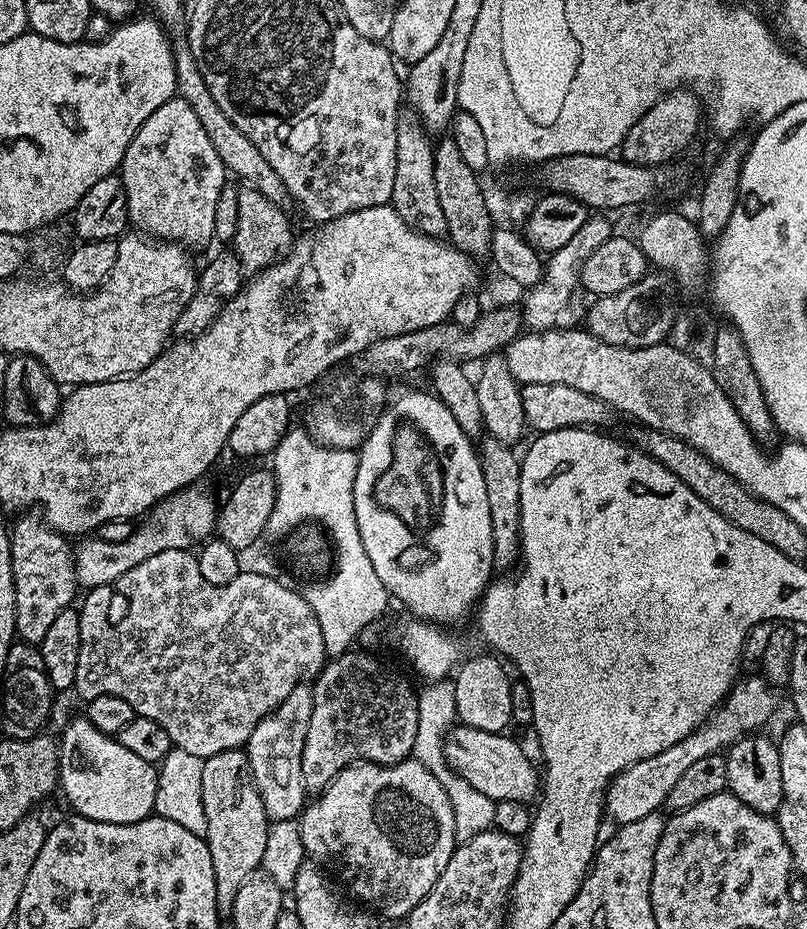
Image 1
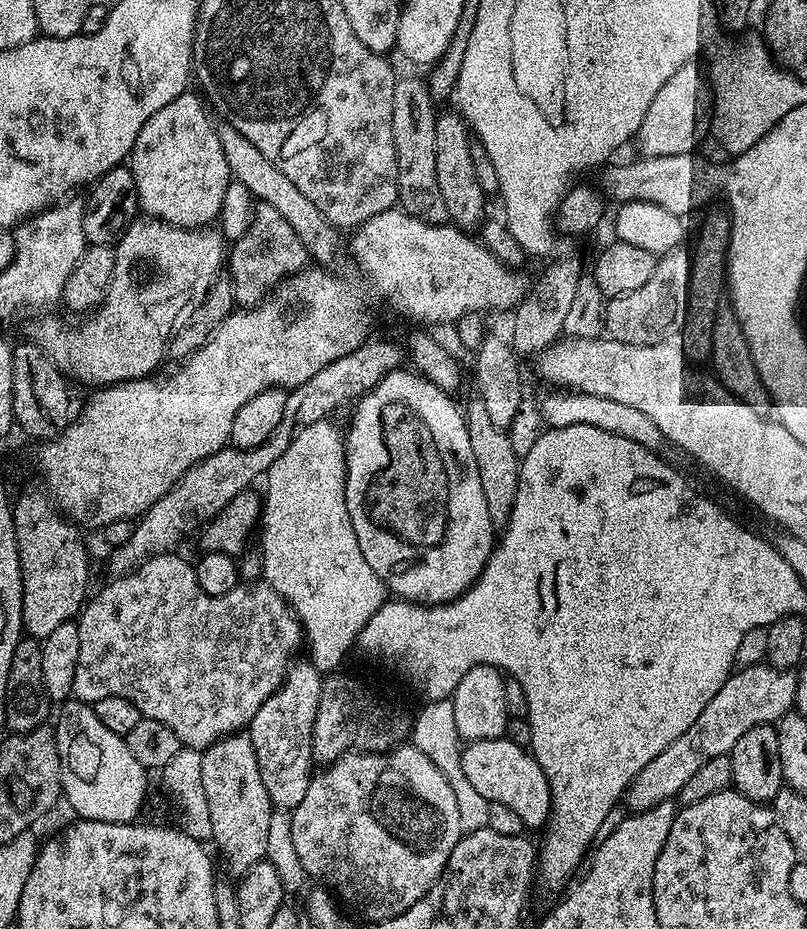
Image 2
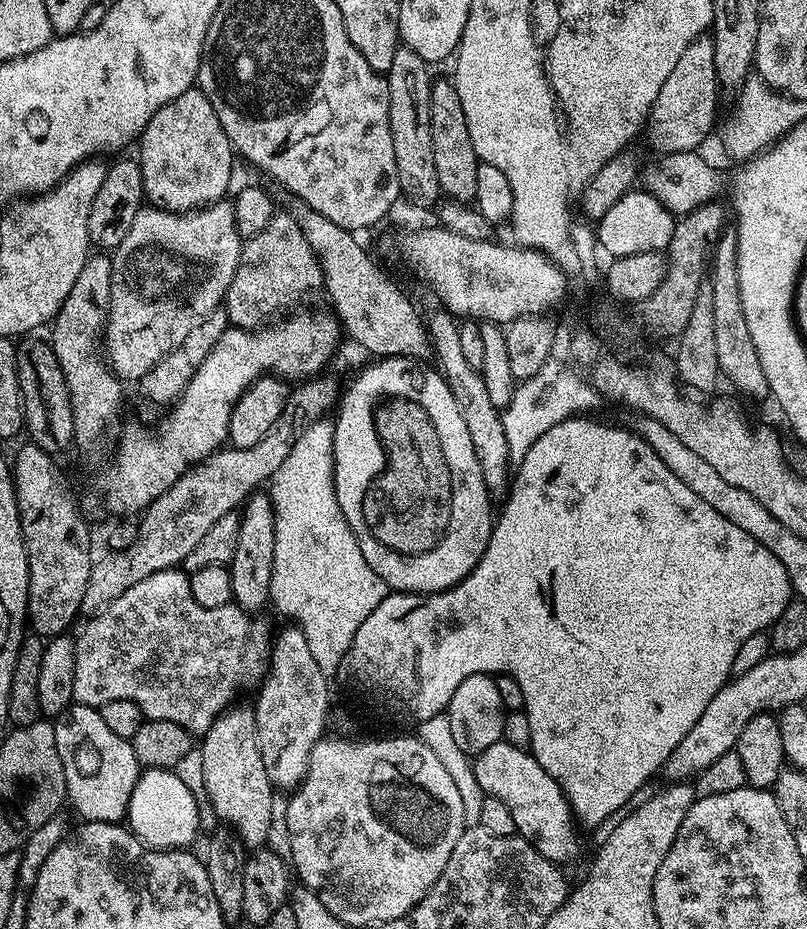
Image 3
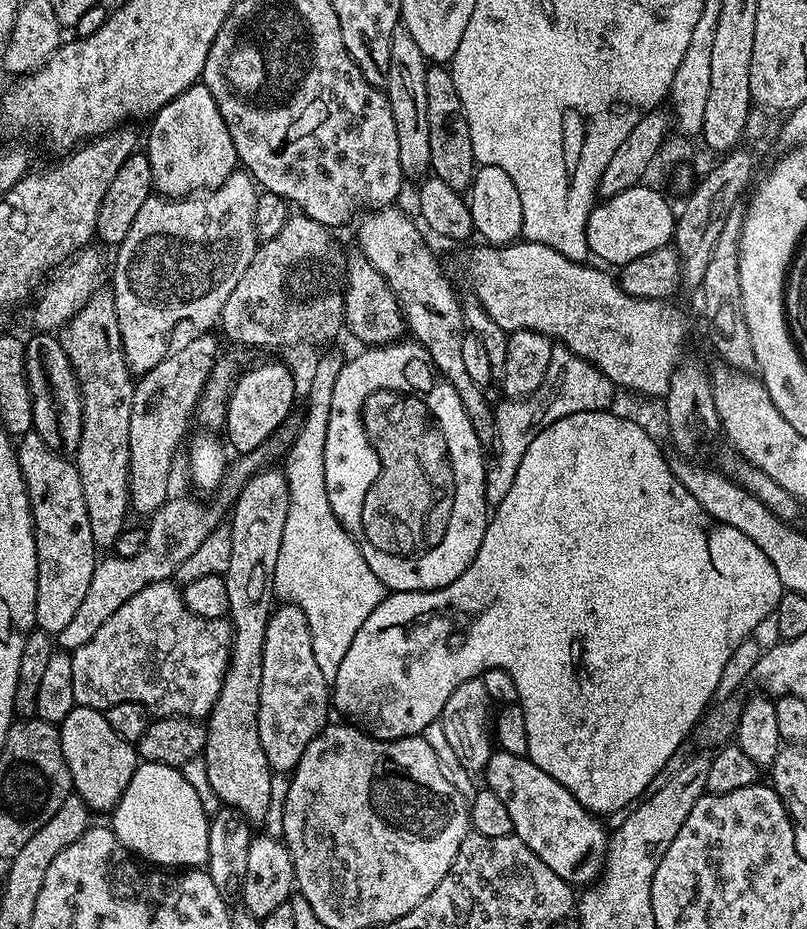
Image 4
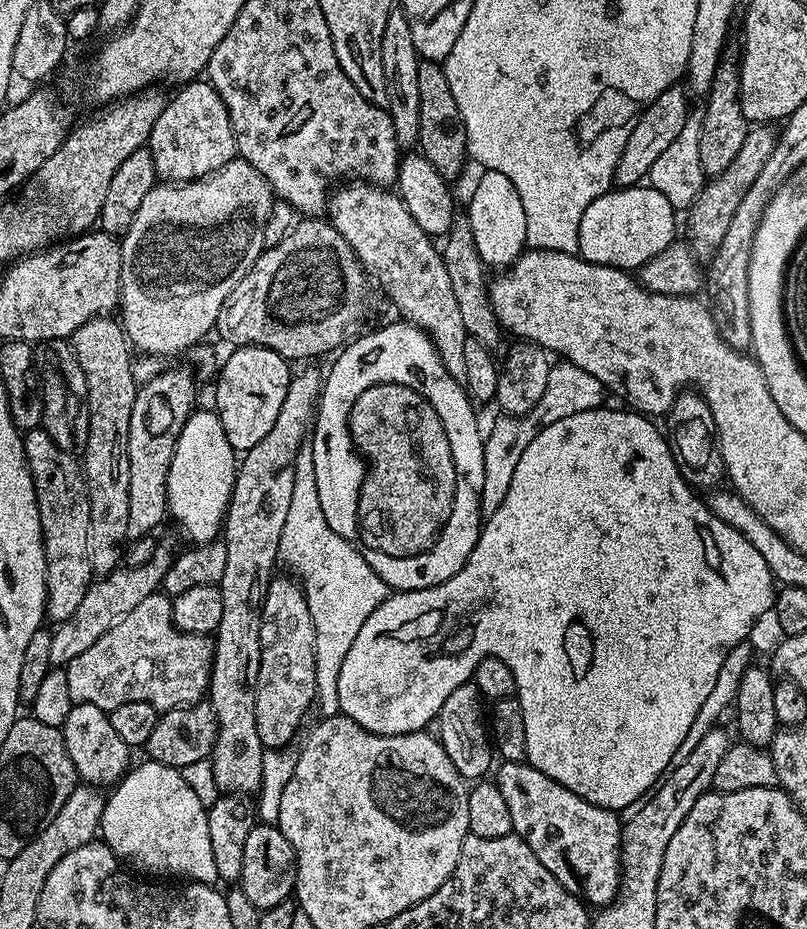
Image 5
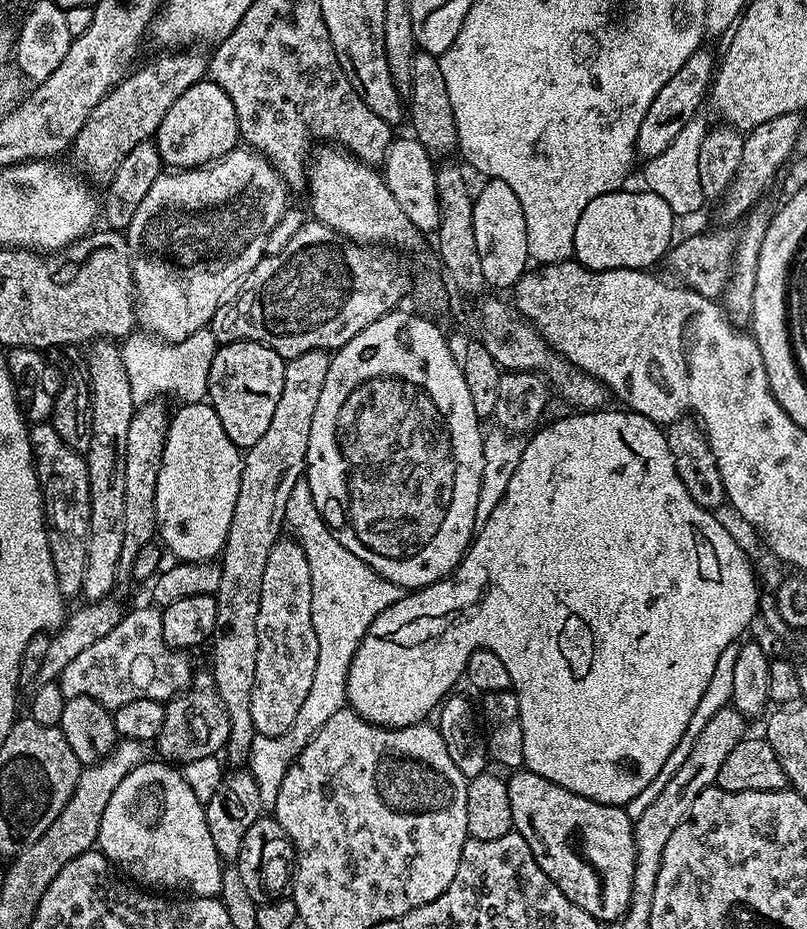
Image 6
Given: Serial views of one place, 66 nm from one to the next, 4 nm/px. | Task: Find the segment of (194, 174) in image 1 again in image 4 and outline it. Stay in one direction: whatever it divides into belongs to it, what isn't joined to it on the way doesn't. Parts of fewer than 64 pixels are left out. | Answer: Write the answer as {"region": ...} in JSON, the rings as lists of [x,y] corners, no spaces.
{"region":[[[197,82],[182,90],[162,110],[151,117],[148,128],[148,148],[146,155],[150,162],[152,187],[161,196],[179,198],[199,193],[201,190],[217,188],[226,178],[237,171],[238,161],[234,142],[230,142],[230,130],[226,130],[226,122],[218,110],[218,102],[214,102],[214,94],[210,94],[203,82]]]}

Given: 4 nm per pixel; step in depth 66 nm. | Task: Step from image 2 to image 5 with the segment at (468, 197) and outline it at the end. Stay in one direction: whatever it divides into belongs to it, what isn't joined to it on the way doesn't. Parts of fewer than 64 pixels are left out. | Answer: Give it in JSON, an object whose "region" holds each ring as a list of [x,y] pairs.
{"region":[[[421,59],[418,66],[418,102],[420,103],[420,143],[418,145],[419,151],[430,162],[430,166],[434,166],[434,170],[438,170],[438,174],[445,178],[456,176],[464,168],[464,163],[469,163],[470,157],[468,155],[468,147],[466,146],[466,126],[462,122],[462,114],[458,114],[458,102],[454,102],[454,94],[450,90],[450,82],[446,82],[446,74],[443,67],[437,61]]]}

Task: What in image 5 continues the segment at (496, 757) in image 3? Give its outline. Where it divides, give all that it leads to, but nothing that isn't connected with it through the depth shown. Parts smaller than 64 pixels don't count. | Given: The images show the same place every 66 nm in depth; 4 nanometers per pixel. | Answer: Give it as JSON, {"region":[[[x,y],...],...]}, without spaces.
{"region":[[[506,760],[495,769],[494,783],[502,790],[502,798],[506,798],[506,807],[510,810],[510,822],[515,835],[523,838],[526,846],[534,850],[538,862],[562,882],[562,886],[570,894],[579,896],[585,905],[603,906],[612,903],[620,891],[620,829],[622,820],[611,808],[598,806],[591,799],[578,792],[571,792],[566,786],[554,782],[542,770],[524,760]]]}

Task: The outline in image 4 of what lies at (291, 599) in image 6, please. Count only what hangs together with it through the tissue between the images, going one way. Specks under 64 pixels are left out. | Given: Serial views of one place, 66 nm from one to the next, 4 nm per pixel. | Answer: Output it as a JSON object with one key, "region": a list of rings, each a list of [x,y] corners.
{"region":[[[287,602],[273,607],[272,617],[266,626],[266,638],[262,650],[262,690],[258,698],[258,738],[262,738],[262,750],[273,773],[288,774],[298,766],[306,746],[329,723],[330,684],[314,662],[314,646],[310,642],[310,626],[306,614],[296,604]]]}

